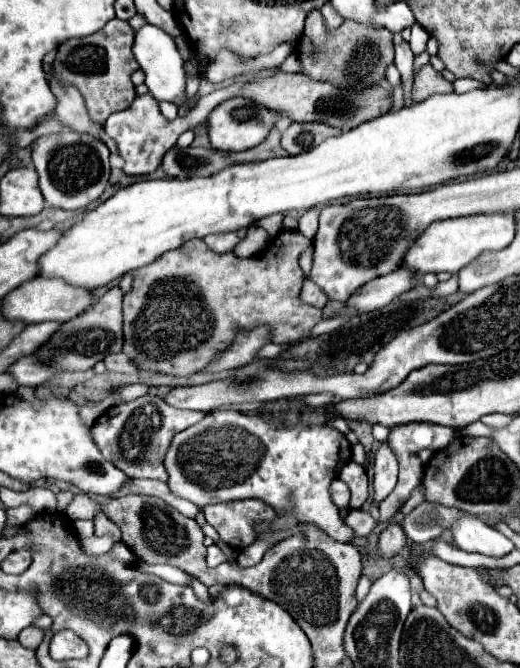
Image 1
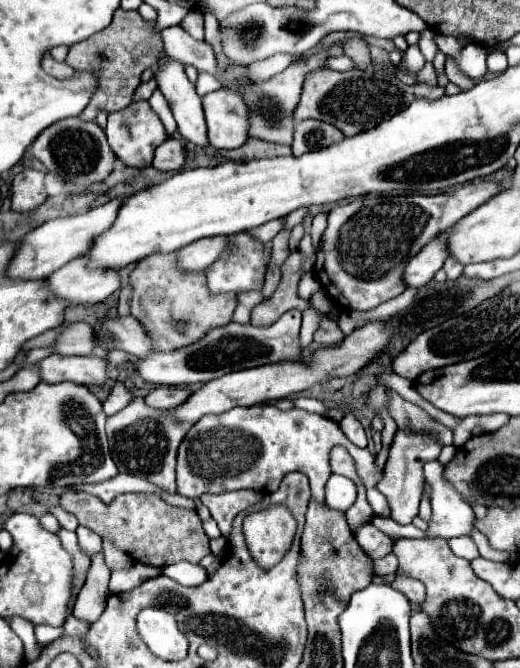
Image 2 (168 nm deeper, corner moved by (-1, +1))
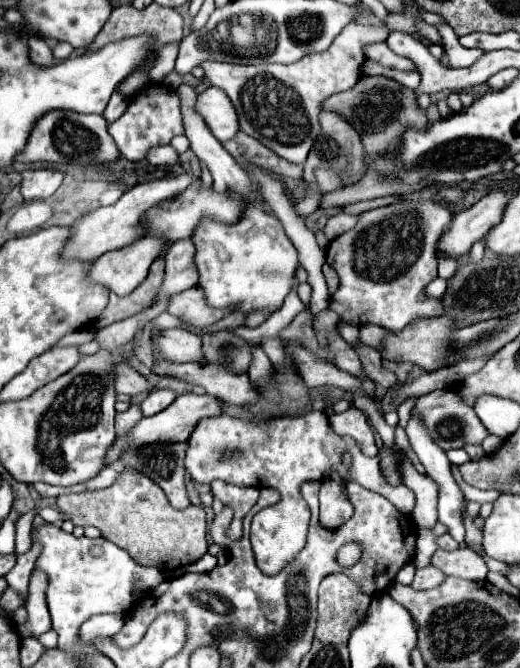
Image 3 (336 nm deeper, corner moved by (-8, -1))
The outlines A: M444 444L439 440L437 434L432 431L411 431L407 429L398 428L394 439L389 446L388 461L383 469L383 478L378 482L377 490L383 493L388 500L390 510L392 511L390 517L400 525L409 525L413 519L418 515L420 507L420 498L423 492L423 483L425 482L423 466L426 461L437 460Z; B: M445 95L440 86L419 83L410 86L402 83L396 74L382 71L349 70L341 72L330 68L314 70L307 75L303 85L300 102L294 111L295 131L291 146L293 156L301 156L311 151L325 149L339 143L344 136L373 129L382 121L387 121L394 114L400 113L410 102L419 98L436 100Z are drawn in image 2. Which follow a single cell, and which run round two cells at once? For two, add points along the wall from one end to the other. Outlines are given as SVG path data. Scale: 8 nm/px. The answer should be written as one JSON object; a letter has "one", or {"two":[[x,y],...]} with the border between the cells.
{"A":"one","B":{"two":[[295,122],[306,118],[315,118],[333,124],[344,135]]}}

